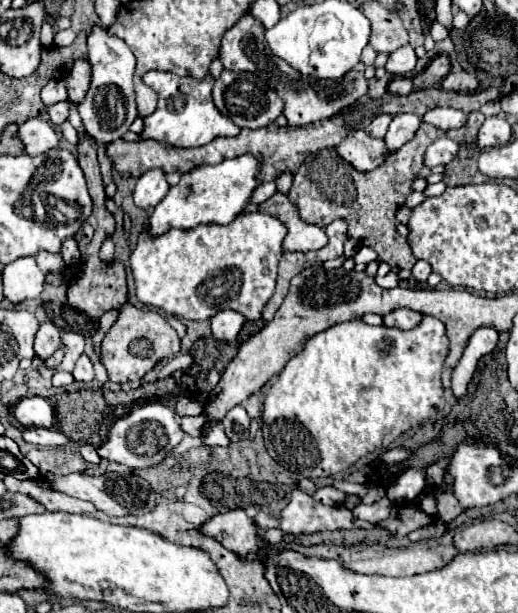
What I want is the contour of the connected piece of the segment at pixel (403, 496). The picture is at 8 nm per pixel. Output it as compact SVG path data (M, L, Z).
M407 468L395 480L395 484L391 484L387 488L387 498L393 504L403 504L403 502L409 502L409 500L417 498L425 490L425 486L427 486L425 470L421 470L421 468Z

